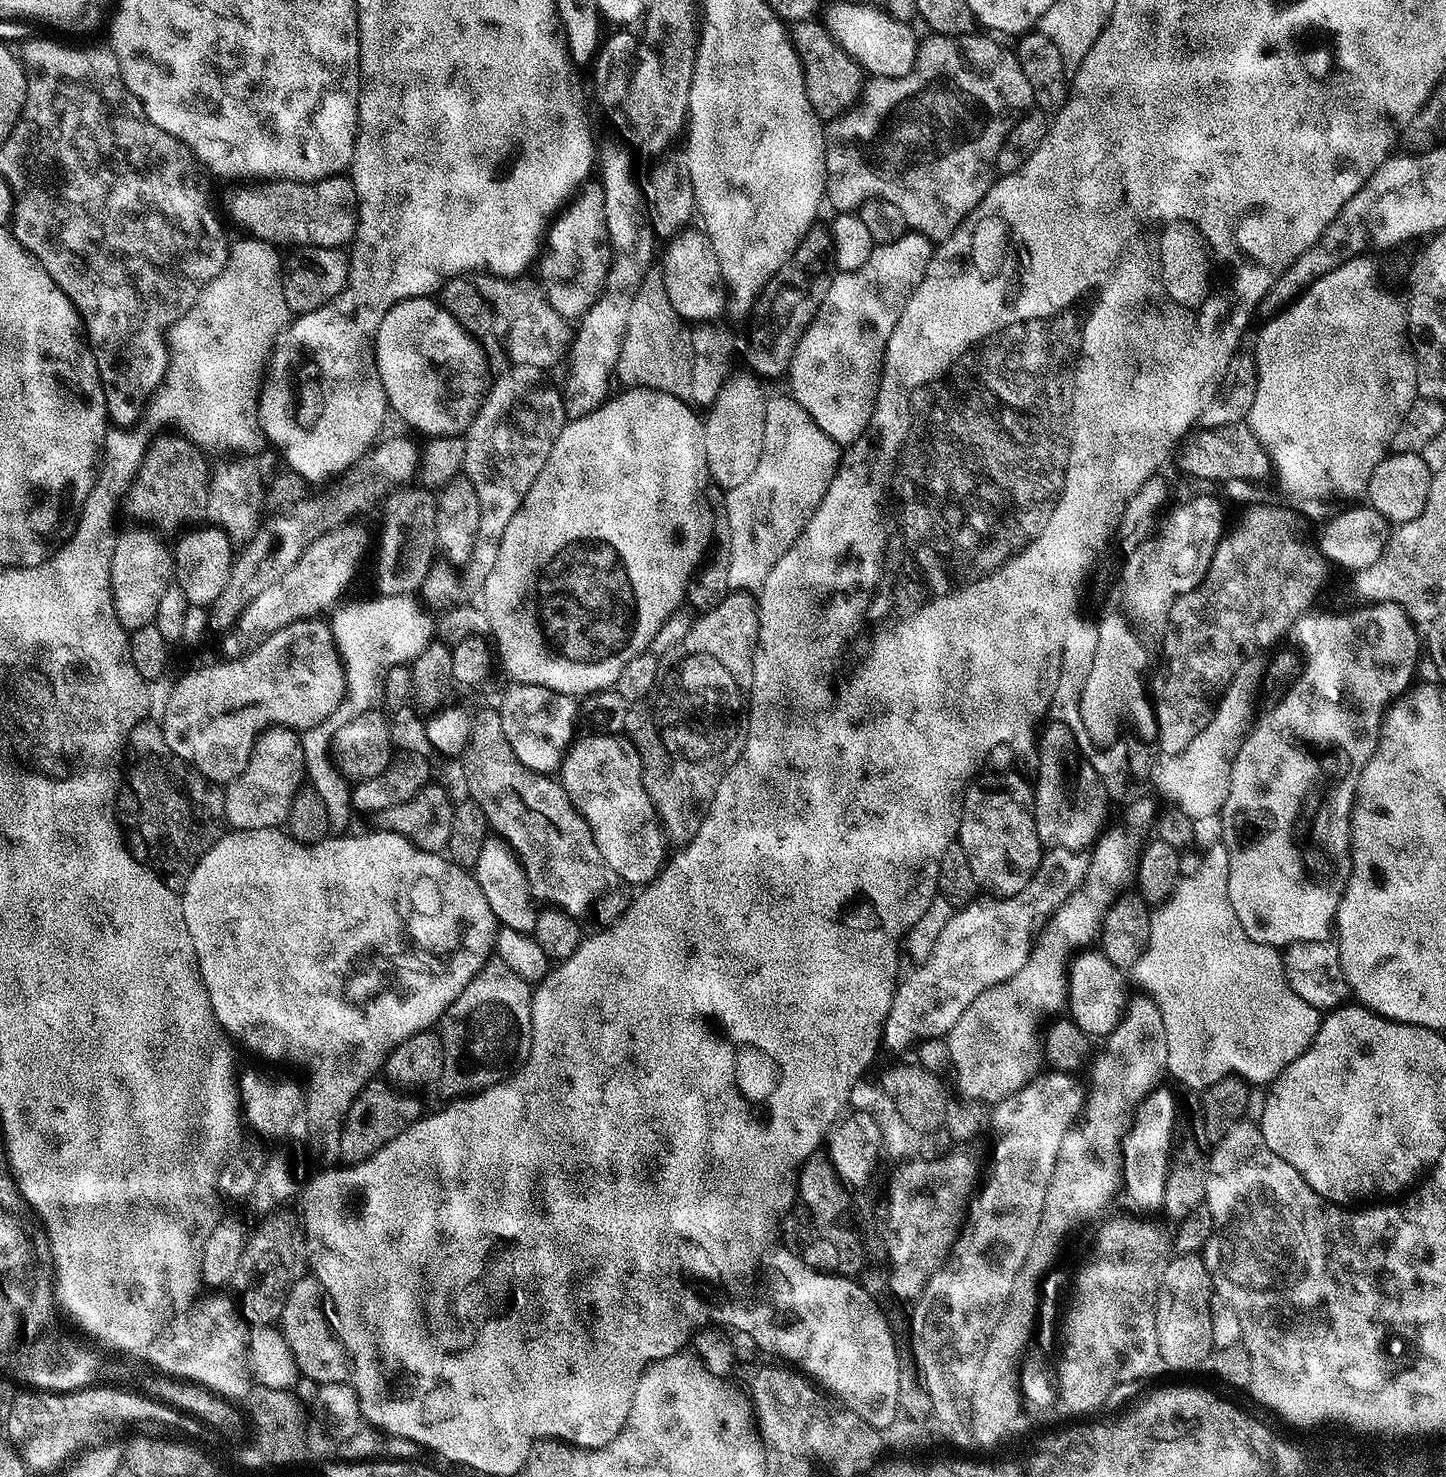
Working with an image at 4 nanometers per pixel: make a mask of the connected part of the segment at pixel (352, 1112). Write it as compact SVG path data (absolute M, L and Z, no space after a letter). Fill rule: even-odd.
M368 1082L364 1085L363 1091L357 1093L356 1100L344 1115L340 1135L340 1160L345 1165L355 1166L370 1159L378 1149L386 1146L398 1134L402 1134L422 1115L419 1102L412 1097L415 1095L403 1094L384 1082L374 1083Z

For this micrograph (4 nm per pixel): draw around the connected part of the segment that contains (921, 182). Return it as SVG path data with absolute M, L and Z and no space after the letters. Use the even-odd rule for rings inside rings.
M928 34L919 41L916 49L916 62L904 76L878 76L863 85L858 96L858 106L852 106L829 119L823 129L824 147L824 195L827 203L832 203L837 213L852 214L867 200L885 200L898 206L906 218L909 229L927 240L939 242L947 238L959 224L967 220L968 215L982 202L982 198L991 190L994 183L994 165L998 158L998 150L1002 150L1002 142L1006 134L1018 122L1025 112L1033 107L1030 82L1026 82L1026 74L1022 74L1022 66L1016 60L1015 51L1011 47L1003 48L991 35L976 36L938 36Z

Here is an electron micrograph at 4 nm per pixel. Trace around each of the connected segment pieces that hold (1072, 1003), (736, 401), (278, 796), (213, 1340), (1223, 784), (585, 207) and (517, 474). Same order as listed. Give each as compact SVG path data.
M1099 950L1081 951L1069 963L1066 1012L1089 1038L1106 1038L1123 1018L1130 999L1130 992L1124 989L1124 976L1125 973Z
M733 371L718 390L714 402L703 417L706 466L711 483L717 488L742 486L750 478L762 454L762 430L766 430L766 391L751 371Z
M271 726L256 738L248 765L242 774L224 788L224 819L233 829L266 830L287 825L290 802L305 783L304 758L300 736L291 728Z
M210 1292L212 1294L197 1297L191 1306L182 1310L163 1328L162 1332L153 1339L149 1345L146 1356L152 1361L152 1368L159 1373L195 1382L206 1387L218 1396L226 1400L234 1398L247 1399L251 1395L254 1382L251 1378L249 1366L249 1346L251 1344L252 1328L239 1305L228 1296L218 1294L222 1292Z
M1256 658L1245 660L1243 666L1236 669L1234 678L1228 683L1224 695L1220 697L1216 711L1204 727L1204 732L1198 734L1198 738L1190 742L1190 746L1186 746L1184 752L1165 759L1159 765L1154 776L1157 790L1164 792L1168 802L1181 808L1188 816L1199 818L1203 812L1216 814L1224 807L1232 763L1236 751L1240 749L1240 744L1248 735L1250 725L1253 723L1252 699L1255 698L1256 692L1258 696L1264 670L1265 665L1259 664Z
M599 182L585 183L579 195L559 213L546 234L546 248L549 252L545 251L538 260L539 283L550 306L554 306L564 320L579 321L603 294L612 265L612 243L606 230L606 198Z
M512 364L491 381L484 403L463 437L463 475L474 486L480 507L479 539L499 542L510 518L520 509L530 486L542 474L546 458L564 428L564 397L561 389L548 384L545 369Z

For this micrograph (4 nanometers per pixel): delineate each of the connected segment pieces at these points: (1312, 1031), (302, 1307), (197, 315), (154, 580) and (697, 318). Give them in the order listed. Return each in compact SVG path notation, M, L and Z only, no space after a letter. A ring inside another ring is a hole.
M1232 928L1232 932L1228 932L1228 944L1224 944L1224 940L1220 940L1220 944L1216 944L1216 948L1208 948L1208 944L1204 944L1204 948L1180 948L1180 944L1172 944L1172 948L1164 948L1164 944L1160 944L1160 936L1156 936L1156 932L1150 932L1148 948L1134 969L1137 982L1144 987L1141 989L1156 1003L1162 1016L1162 1026L1166 1030L1167 1075L1169 1077L1172 1075L1178 1083L1185 1084L1188 1088L1203 1090L1209 1088L1214 1082L1218 1082L1221 1076L1233 1074L1239 1076L1241 1080L1247 1080L1252 1086L1256 1086L1256 1084L1271 1085L1283 1068L1290 1066L1290 1062L1294 1062L1294 1058L1298 1058L1311 1046L1320 1029L1321 1009L1310 1006L1310 1002L1302 1002L1302 998L1298 998L1298 994L1294 994L1294 990L1290 990L1290 986L1284 981L1281 965L1278 963L1277 949L1253 940L1232 940L1232 936L1236 936L1236 928Z
M306 1274L288 1291L284 1309L278 1321L286 1342L294 1354L301 1377L313 1379L318 1385L343 1384L350 1376L350 1361L344 1345L341 1344L330 1323L326 1311L326 1297L315 1275ZM325 1312L325 1313L324 1313Z
M240 238L237 244L233 243L228 249L228 257L224 269L212 279L212 281L200 291L199 298L196 299L196 305L190 311L181 316L175 324L171 325L166 332L166 341L168 345L168 371L166 373L166 382L161 383L160 387L152 393L146 404L146 415L156 424L173 424L173 429L179 430L193 444L201 449L208 448L237 448L240 452L245 452L245 457L256 458L263 448L266 448L264 431L258 418L258 406L260 405L260 386L264 382L266 369L270 364L272 350L276 346L280 333L288 327L290 323L290 313L286 306L286 294L282 290L282 256L279 256L277 249L271 244L254 240L251 238Z
M152 530L124 532L115 537L110 558L110 586L118 622L123 628L135 630L153 623L158 614L158 602L166 594L174 576L174 556Z
M689 226L677 236L671 237L663 245L664 268L662 275L666 286L666 298L670 298L670 306L685 322L712 322L723 317L726 312L726 289L724 279L718 270L718 258L714 258L714 250L708 237L699 227Z

